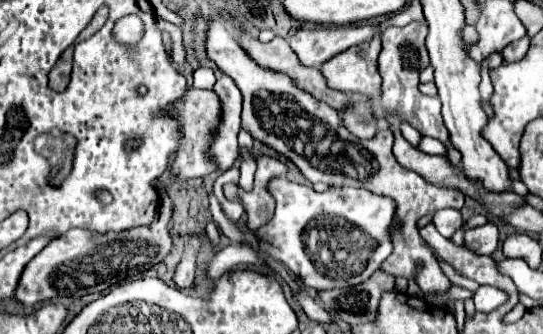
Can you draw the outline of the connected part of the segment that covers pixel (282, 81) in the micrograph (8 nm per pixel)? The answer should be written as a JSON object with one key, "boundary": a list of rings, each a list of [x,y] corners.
{"boundary":[[[209,18],[207,26],[207,56],[233,78],[237,88],[243,94],[243,122],[241,126],[259,140],[261,144],[273,148],[277,154],[291,160],[301,174],[311,182],[325,182],[329,186],[353,186],[367,188],[373,194],[389,196],[397,202],[395,218],[399,222],[399,230],[391,234],[393,254],[383,262],[381,270],[391,276],[403,276],[415,280],[423,292],[445,292],[451,282],[441,272],[439,262],[433,252],[425,246],[419,236],[415,222],[425,214],[435,214],[441,208],[461,210],[465,196],[451,188],[439,188],[425,182],[419,174],[405,170],[393,156],[393,134],[387,132],[385,126],[379,126],[379,132],[371,140],[359,140],[351,136],[347,128],[343,128],[343,120],[339,120],[339,112],[329,104],[315,100],[311,94],[299,90],[287,76],[279,72],[271,72],[267,68],[257,66],[239,44],[235,44],[233,32],[213,18]]]}

